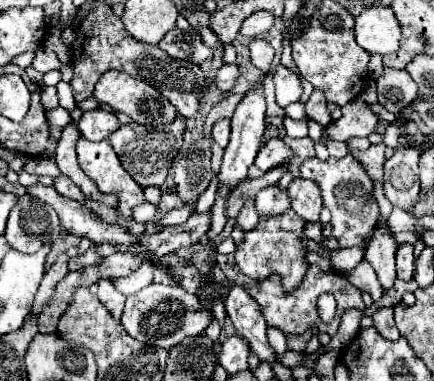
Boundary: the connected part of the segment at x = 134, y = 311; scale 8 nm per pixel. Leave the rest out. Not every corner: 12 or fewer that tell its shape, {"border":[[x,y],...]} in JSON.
{"border":[[149,284],[125,300],[121,324],[171,348],[205,332],[211,314],[179,284]]}

